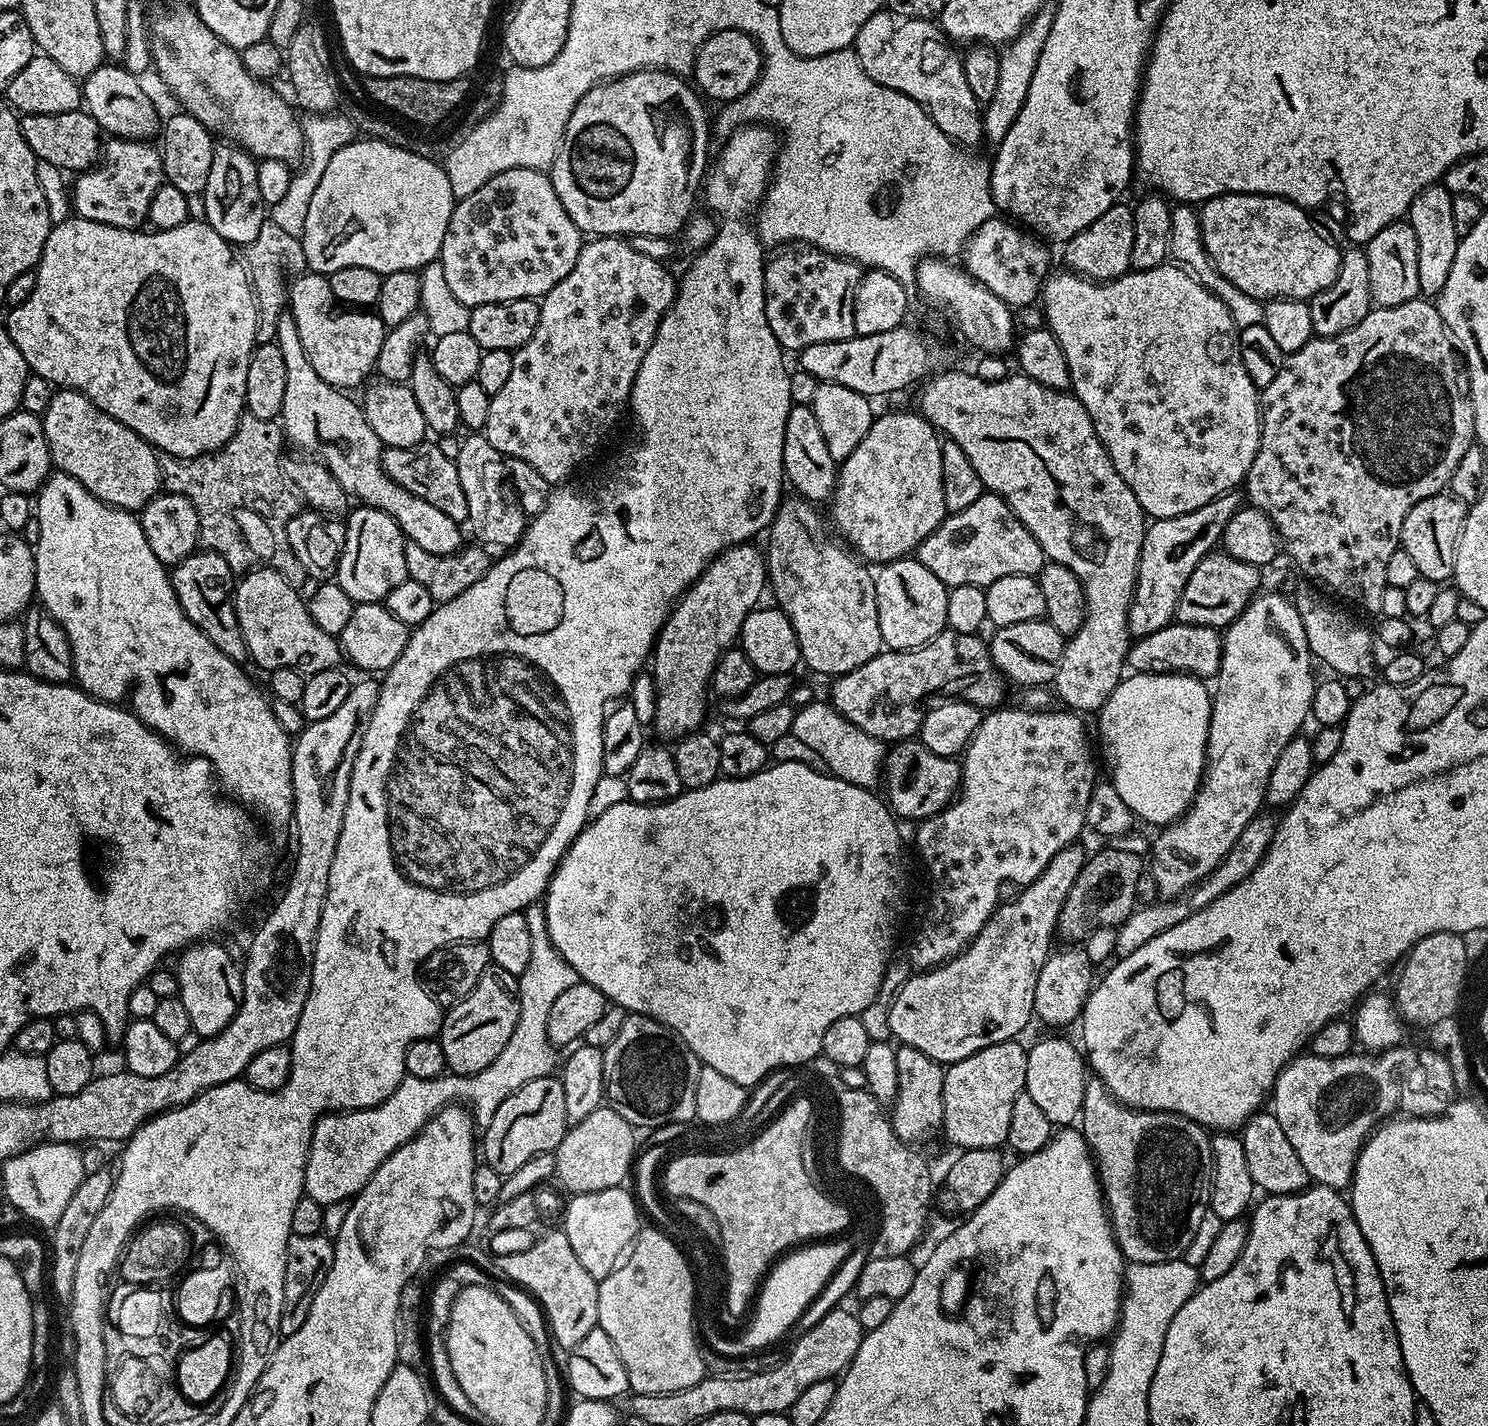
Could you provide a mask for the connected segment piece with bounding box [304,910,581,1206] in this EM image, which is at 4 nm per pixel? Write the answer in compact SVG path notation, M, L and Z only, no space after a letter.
M528 910L524 912L524 917L530 925L530 963L526 965L523 974L518 977L520 981L518 1022L514 1026L514 1034L510 1034L510 1042L506 1042L502 1054L498 1054L498 1058L494 1058L494 1062L490 1062L490 1066L486 1066L486 1070L482 1070L477 1076L445 1074L438 1078L414 1078L405 1075L404 1079L400 1081L400 1085L394 1090L394 1094L390 1094L390 1098L386 1098L378 1106L363 1108L357 1112L329 1112L321 1116L314 1126L304 1171L304 1190L307 1196L314 1198L314 1202L325 1206L340 1206L351 1201L353 1196L364 1189L366 1182L370 1182L370 1178L378 1170L378 1166L382 1162L386 1162L386 1158L390 1158L390 1154L394 1154L394 1150L398 1146L402 1146L407 1140L414 1138L430 1117L435 1112L441 1112L447 1104L457 1103L467 1106L477 1129L483 1130L490 1126L490 1118L494 1118L494 1110L498 1110L498 1106L502 1106L502 1102L506 1102L506 1098L510 1098L510 1094L514 1094L514 1090L526 1086L526 1082L534 1082L534 1078L553 1075L552 1067L556 1068L558 1064L558 1058L556 1062L557 1049L548 1042L546 1021L550 1015L550 1009L554 1006L554 1001L565 990L570 990L570 986L581 983L581 978L574 970L574 966L570 966L570 962L566 962L566 958L562 958L562 954L558 954L558 950L550 942L543 911Z

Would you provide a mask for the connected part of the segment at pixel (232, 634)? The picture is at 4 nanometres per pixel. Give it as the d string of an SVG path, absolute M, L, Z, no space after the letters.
M197 550L186 557L181 564L171 569L174 594L190 622L226 654L226 658L237 662L248 660L246 642L242 638L242 630L238 630L236 611L232 608L232 593L234 591L234 573L231 566L217 552Z

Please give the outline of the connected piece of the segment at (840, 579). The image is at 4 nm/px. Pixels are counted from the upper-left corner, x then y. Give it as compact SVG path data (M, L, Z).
M803 498L793 499L793 504L788 502L781 503L776 519L770 525L770 533L772 532L772 541L768 544L768 552L766 548L766 580L770 585L770 592L776 595L775 603L786 614L786 618L790 618L790 626L794 626L794 634L798 638L798 646L800 647L801 661L806 665L809 664L816 672L825 672L828 678L837 676L845 676L847 672L854 671L858 666L862 666L866 662L870 662L870 658L879 656L885 647L882 638L882 630L878 626L878 602L876 601L876 581L873 573L868 573L869 565L865 563L861 557L857 556L855 551L849 550L843 543L835 544L834 541L828 540L828 532L824 529L824 520L815 512L813 505Z

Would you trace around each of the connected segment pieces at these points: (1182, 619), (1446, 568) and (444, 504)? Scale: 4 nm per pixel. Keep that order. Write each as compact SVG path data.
M1213 550L1204 556L1186 582L1177 604L1175 619L1181 624L1197 624L1223 630L1246 610L1253 596L1261 591L1261 569L1250 562L1238 562L1223 550Z
M1451 494L1431 496L1410 514L1406 514L1406 522L1402 522L1402 534L1400 535L1400 547L1410 554L1414 566L1418 566L1418 574L1427 580L1448 582L1453 579L1456 571L1456 547L1460 541L1460 531L1464 528L1466 505Z
M421 442L409 448L385 447L380 454L380 465L390 479L410 494L430 502L430 506L438 506L438 510L442 510L442 514L450 514L450 518L467 521L466 497L458 480L455 459L449 453L447 456L438 445L428 443Z

